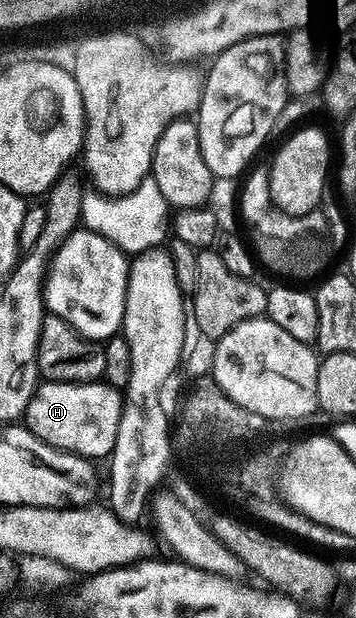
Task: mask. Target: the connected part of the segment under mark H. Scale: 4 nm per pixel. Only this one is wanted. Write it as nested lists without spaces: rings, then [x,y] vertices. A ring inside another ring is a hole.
[[[42,380],[27,403],[23,424],[43,443],[80,457],[108,458],[122,436],[122,390],[101,381],[63,383]]]

